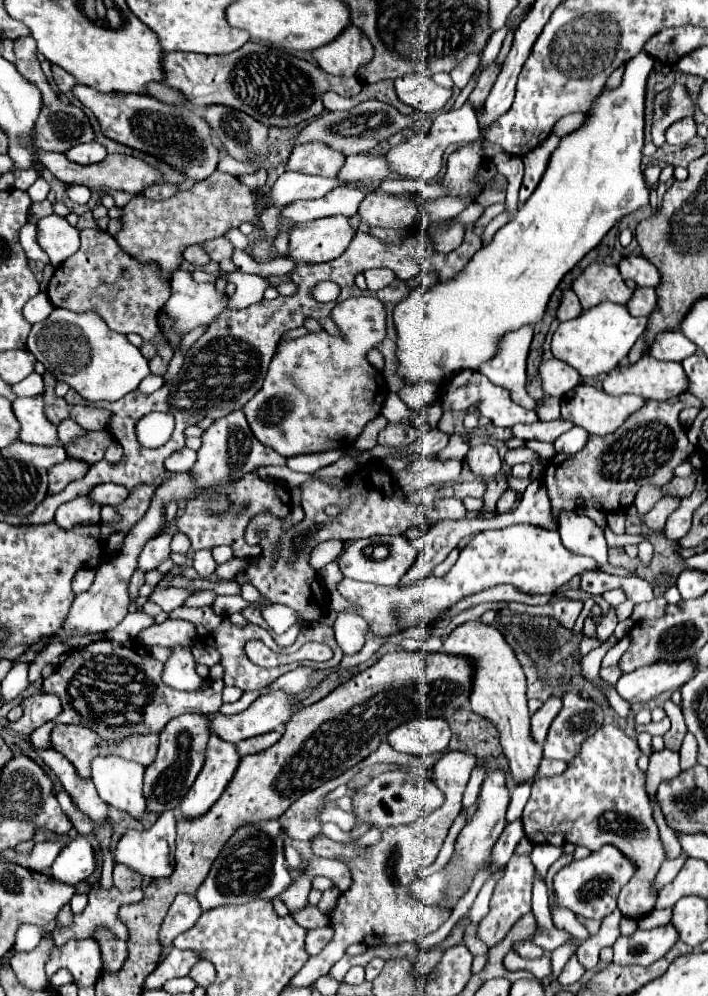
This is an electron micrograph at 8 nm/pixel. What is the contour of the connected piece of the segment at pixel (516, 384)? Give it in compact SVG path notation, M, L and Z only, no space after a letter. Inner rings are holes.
M521 327L519 331L509 333L501 343L499 353L491 361L481 365L479 371L495 385L509 389L509 395L515 403L536 412L539 403L529 397L525 391L527 355L529 355L531 339L533 339L531 327Z

